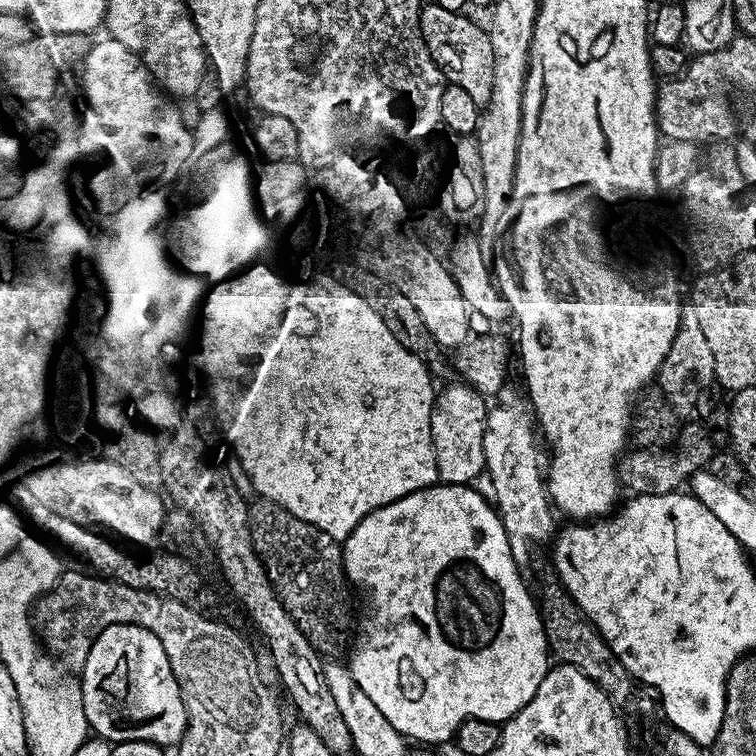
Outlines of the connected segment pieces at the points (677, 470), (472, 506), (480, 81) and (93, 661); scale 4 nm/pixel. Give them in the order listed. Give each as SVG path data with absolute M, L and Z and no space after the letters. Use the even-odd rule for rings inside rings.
M700 422L685 423L675 450L636 450L640 452L632 453L629 451L618 464L618 476L623 487L625 484L630 490L629 493L638 496L661 496L667 492L683 489L696 472L711 465L708 463L711 462L712 455L718 447L717 441L703 426L705 425ZM676 450L677 452L672 452Z
M437 483L421 492L412 492L403 500L396 500L385 508L370 513L343 541L344 575L353 585L364 591L368 599L368 625L364 628L364 641L356 648L350 667L354 682L382 710L382 718L394 726L401 736L424 746L437 746L443 740L451 741L460 727L468 720L495 720L507 722L516 712L534 698L542 678L550 667L548 640L544 636L544 621L537 601L528 594L528 588L520 577L521 569L510 550L508 535L500 521L500 513L491 503L484 501L480 492L467 484Z
M428 2L420 10L420 33L426 46L449 84L462 86L474 102L487 106L492 100L492 71L496 68L496 55L492 38L471 20L463 11L451 12L434 2Z
M115 624L92 643L92 649L82 669L84 682L78 686L79 703L84 703L84 716L95 735L113 745L125 744L131 740L149 740L161 746L179 745L188 729L188 711L179 692L178 682L170 666L163 643L139 624Z

